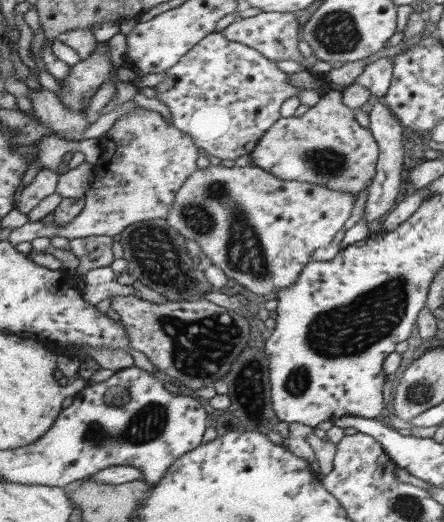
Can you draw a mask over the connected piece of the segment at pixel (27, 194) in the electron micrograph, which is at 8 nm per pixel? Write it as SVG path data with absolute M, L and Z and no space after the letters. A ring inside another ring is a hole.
M40 168L37 177L22 190L16 208L25 215L34 210L46 196L56 192L60 177L56 171Z

